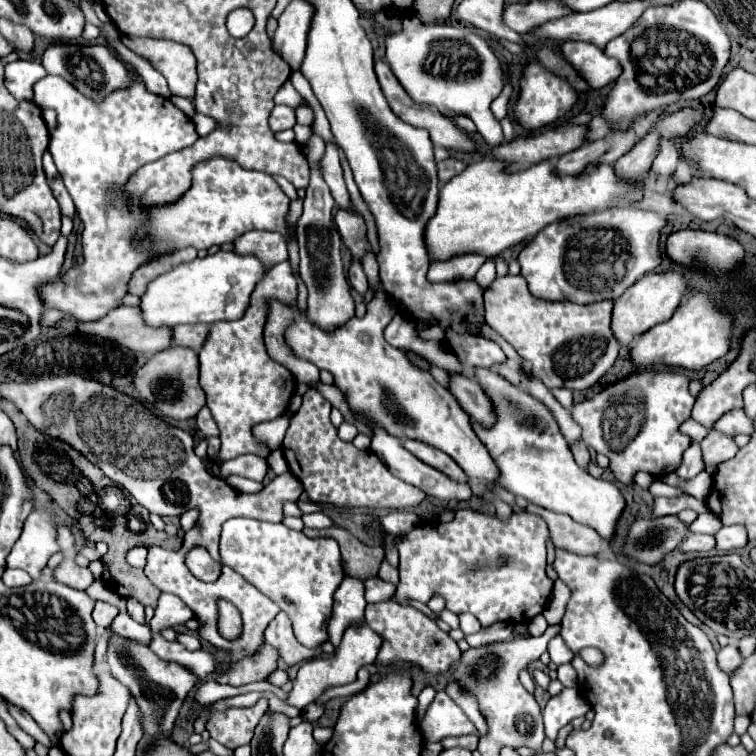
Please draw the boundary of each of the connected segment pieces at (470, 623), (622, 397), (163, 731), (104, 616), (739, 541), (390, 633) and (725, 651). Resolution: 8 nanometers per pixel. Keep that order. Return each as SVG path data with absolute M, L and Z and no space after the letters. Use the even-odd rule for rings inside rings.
M470 613L459 615L459 626L465 635L474 634L481 630L479 621Z
M642 370L626 380L606 386L592 400L572 406L572 418L582 428L582 440L588 448L610 458L610 470L620 484L632 486L638 472L670 474L682 464L682 454L690 446L690 438L680 434L678 426L690 418L694 406L694 398L688 392L688 382L688 376L676 370Z
M106 628L106 630L110 634L106 662L110 664L112 676L120 684L124 684L130 690L130 696L136 700L142 712L142 730L146 740L154 742L170 736L170 732L174 730L174 722L180 714L182 702L188 696L190 688L198 682L198 678L174 662L164 662L156 658L156 654L146 644L124 638L116 634L112 628Z
M96 602L94 604L94 610L92 610L92 618L94 618L94 622L96 622L98 628L110 626L116 614L118 614L118 610L114 606L106 604L106 602Z
M724 526L714 534L716 548L718 550L736 550L746 546L746 534L744 526Z
M380 578L366 580L364 584L366 584L366 602L376 602L376 604L366 606L366 624L372 630L380 632L384 638L384 644L378 654L378 664L382 664L386 668L394 662L408 662L408 664L418 664L424 672L440 674L452 662L456 662L456 658L460 658L462 652L456 646L456 642L446 632L442 632L434 620L430 620L426 614L422 614L410 606L402 606L398 602L388 600L396 592L396 586L388 584Z
M728 644L726 648L722 648L722 650L718 652L718 666L720 666L722 670L726 670L728 674L730 674L732 670L736 670L736 666L740 666L740 662L742 662L742 656L740 656L736 644Z

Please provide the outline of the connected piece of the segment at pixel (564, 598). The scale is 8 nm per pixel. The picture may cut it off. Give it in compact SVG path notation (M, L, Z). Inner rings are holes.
M548 566L546 572L548 572L548 576L554 580L554 590L552 590L552 596L550 596L550 600L548 600L548 606L544 608L542 614L544 614L544 618L548 620L548 624L558 624L558 622L562 620L562 616L564 616L564 610L566 610L566 604L568 604L568 600L570 600L572 590L558 578L554 566Z

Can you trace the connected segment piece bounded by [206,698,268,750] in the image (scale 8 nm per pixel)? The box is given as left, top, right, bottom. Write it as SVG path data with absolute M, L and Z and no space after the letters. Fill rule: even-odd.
M260 698L250 708L232 708L226 712L216 712L208 718L206 730L220 744L224 744L230 750L236 750L238 746L250 744L254 736L254 728L264 716L266 708L268 708L268 700Z

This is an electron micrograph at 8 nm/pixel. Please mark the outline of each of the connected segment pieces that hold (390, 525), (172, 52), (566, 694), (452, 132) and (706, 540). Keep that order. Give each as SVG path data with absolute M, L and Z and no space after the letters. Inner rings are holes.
M398 510L398 512L390 512L390 514L381 518L380 522L386 531L398 536L404 536L412 530L412 526L420 524L420 518L416 518L414 512Z
M122 36L124 46L150 60L150 64L168 80L168 88L174 96L182 96L194 102L196 96L196 56L190 46L174 40L130 38Z
M564 688L562 694L550 698L544 708L546 736L554 740L562 726L566 726L570 720L578 716L584 716L588 710L590 704L586 702L586 698L580 694L578 688Z
M376 60L374 70L376 70L378 82L380 82L380 86L382 86L382 92L384 92L386 100L388 100L392 112L394 112L400 120L404 120L406 124L418 126L418 128L426 128L428 134L430 134L430 140L432 140L436 146L442 146L442 148L454 148L454 150L464 150L464 152L474 150L474 142L470 140L470 136L464 134L450 118L444 118L444 116L442 116L436 108L432 108L432 106L424 106L424 104L420 106L420 104L412 102L412 98L410 98L410 96L406 94L406 90L400 86L400 82L396 80L396 76L392 74L390 66L388 66L384 60Z
M690 534L680 546L682 552L708 552L712 548L714 548L714 538L708 534Z

